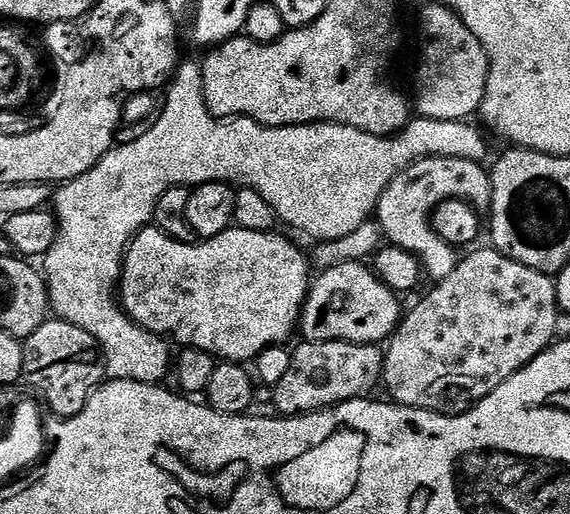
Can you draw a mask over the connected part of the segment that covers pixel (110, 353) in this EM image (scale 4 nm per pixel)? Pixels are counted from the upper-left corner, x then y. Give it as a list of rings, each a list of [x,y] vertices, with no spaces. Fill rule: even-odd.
[[[183,60],[173,74],[169,85],[170,90],[166,93],[166,106],[163,107],[162,114],[155,119],[154,126],[147,133],[140,134],[135,141],[126,141],[123,145],[122,142],[115,144],[114,148],[109,149],[87,173],[80,175],[75,181],[65,182],[59,188],[62,190],[59,193],[57,190],[52,197],[52,212],[58,218],[58,238],[54,240],[52,247],[46,252],[44,258],[44,264],[46,264],[46,269],[44,268],[44,280],[50,299],[50,309],[53,312],[58,312],[55,314],[61,320],[72,323],[84,331],[88,331],[88,335],[92,335],[98,340],[98,345],[102,349],[102,359],[106,362],[106,377],[115,381],[135,381],[136,383],[144,383],[145,385],[162,385],[165,382],[165,377],[167,376],[169,378],[172,373],[172,353],[170,357],[170,349],[165,345],[167,342],[159,334],[149,333],[144,327],[137,325],[127,315],[125,309],[120,304],[119,298],[116,296],[120,289],[122,262],[126,259],[126,250],[129,249],[130,242],[133,241],[134,236],[153,222],[156,203],[160,199],[160,195],[164,195],[164,191],[168,191],[177,185],[193,187],[203,181],[227,181],[235,187],[260,191],[260,195],[264,195],[264,199],[272,206],[272,211],[278,216],[278,220],[283,226],[285,224],[291,225],[292,228],[299,229],[304,236],[311,237],[311,242],[317,243],[320,241],[344,239],[344,235],[352,235],[356,231],[356,227],[360,227],[365,221],[371,220],[375,216],[379,199],[381,199],[384,191],[392,183],[394,176],[406,169],[413,161],[419,161],[425,157],[455,157],[456,159],[468,159],[469,161],[479,163],[487,160],[485,158],[487,134],[481,128],[478,130],[474,126],[474,123],[470,121],[445,121],[444,119],[428,119],[427,117],[415,116],[399,133],[394,134],[392,137],[377,137],[371,133],[360,131],[351,125],[328,125],[323,123],[321,125],[268,127],[267,125],[261,125],[258,121],[254,121],[251,117],[223,119],[210,114],[210,109],[207,107],[206,100],[204,99],[202,66],[197,60],[195,62]]]

